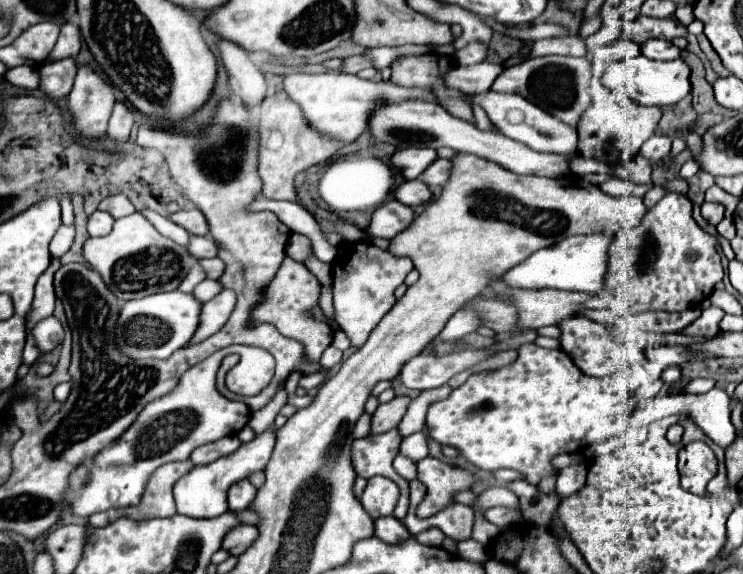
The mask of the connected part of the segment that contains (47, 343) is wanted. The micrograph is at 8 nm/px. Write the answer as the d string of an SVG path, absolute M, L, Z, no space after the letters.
M54 316L40 320L32 332L34 332L34 338L36 338L42 354L50 352L52 348L56 348L64 340L64 328Z

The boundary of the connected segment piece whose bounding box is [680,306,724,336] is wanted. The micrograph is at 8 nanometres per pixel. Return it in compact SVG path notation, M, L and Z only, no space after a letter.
M710 306L706 310L702 310L700 318L696 318L696 322L688 324L684 330L680 330L680 334L686 336L712 336L719 332L719 323L724 316L724 310L718 306Z

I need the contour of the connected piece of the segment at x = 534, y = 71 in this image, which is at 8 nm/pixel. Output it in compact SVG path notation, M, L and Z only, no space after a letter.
M542 56L502 70L492 84L492 90L518 92L530 102L534 102L536 106L548 110L552 116L560 118L562 122L576 126L580 120L580 112L588 108L588 102L592 102L588 94L588 80L590 80L588 72L590 72L590 64L584 58L576 60L570 56Z

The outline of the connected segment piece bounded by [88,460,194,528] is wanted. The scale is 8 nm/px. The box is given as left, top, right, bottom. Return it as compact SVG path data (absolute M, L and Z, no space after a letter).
M190 460L170 462L170 464L160 466L152 474L148 486L146 486L146 492L144 492L144 496L142 496L142 500L140 500L138 506L112 508L112 510L106 510L106 512L92 514L88 518L90 526L92 528L104 528L104 526L120 520L120 518L150 520L150 518L168 518L168 516L174 516L176 514L176 504L174 504L172 488L192 468L194 468L194 464Z

